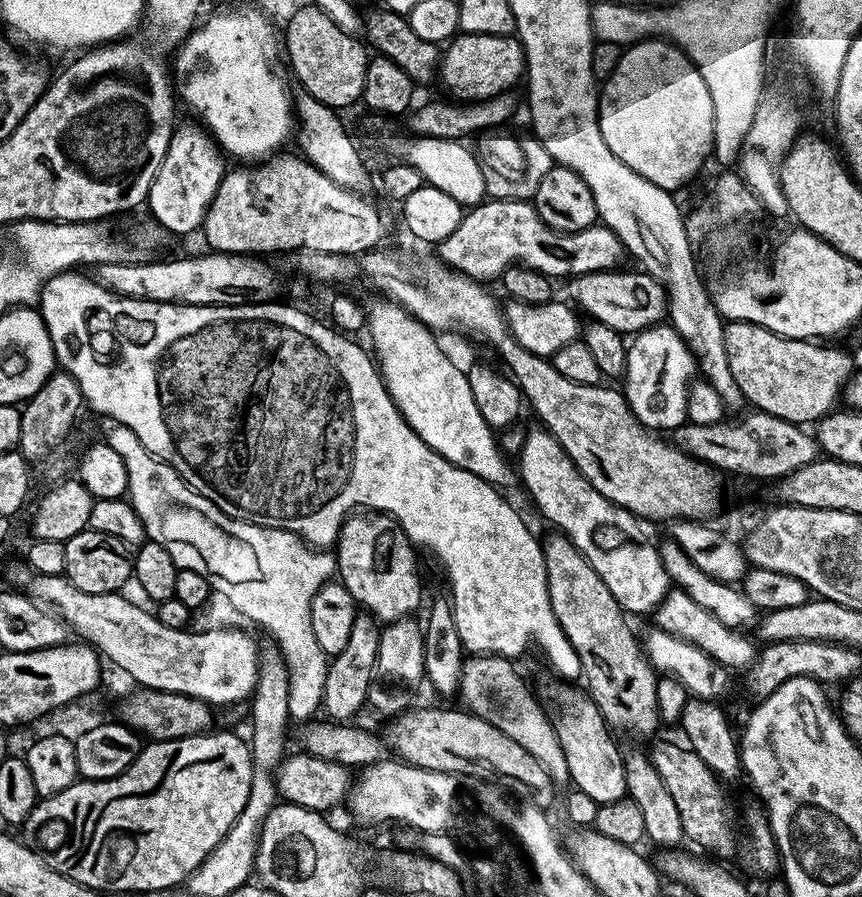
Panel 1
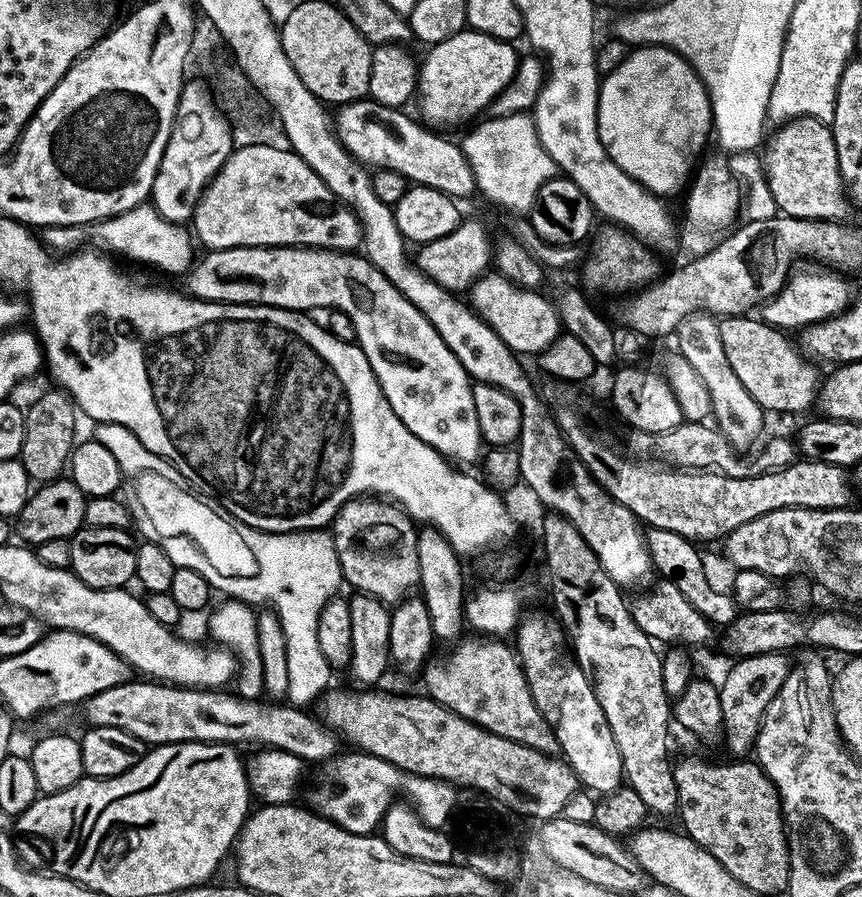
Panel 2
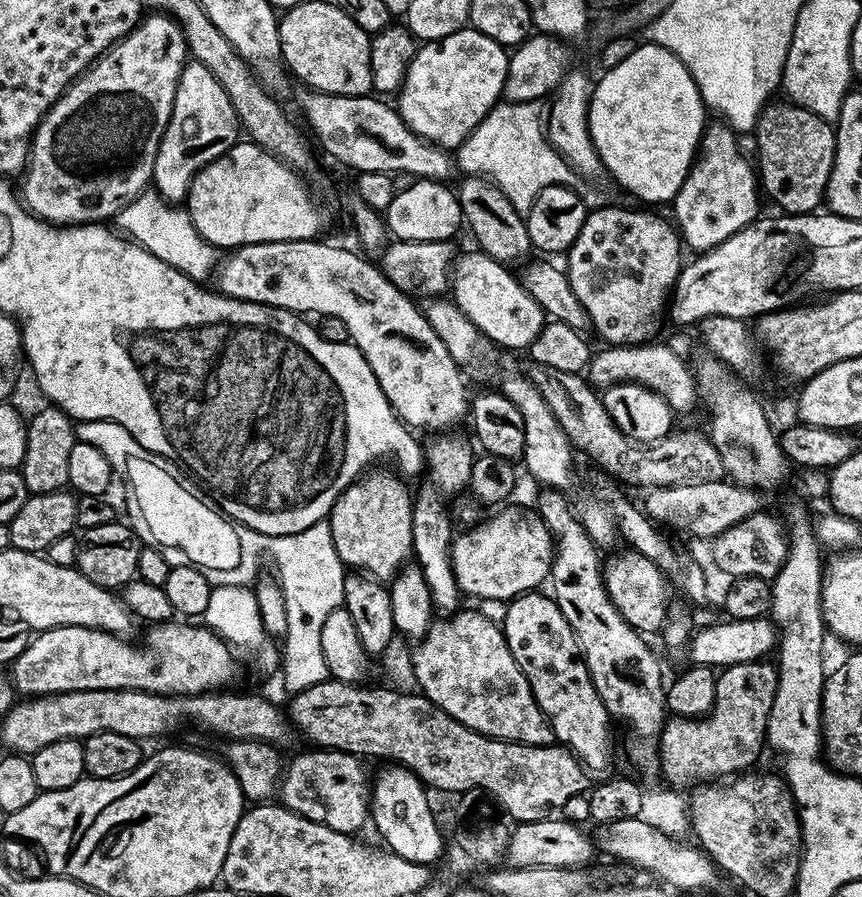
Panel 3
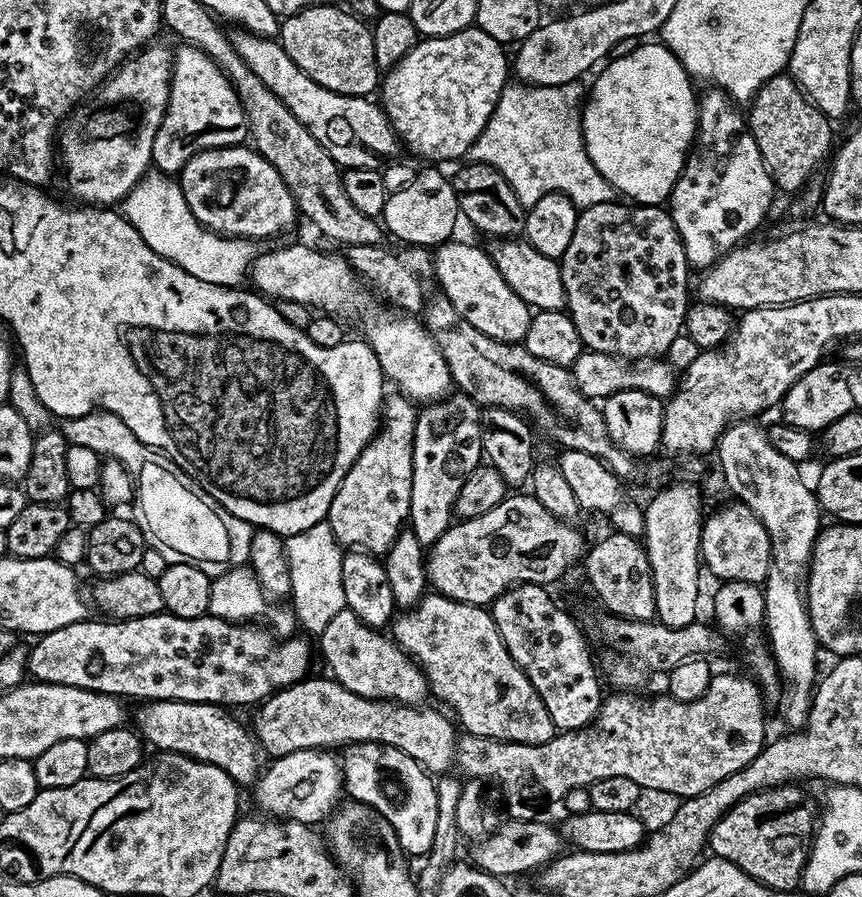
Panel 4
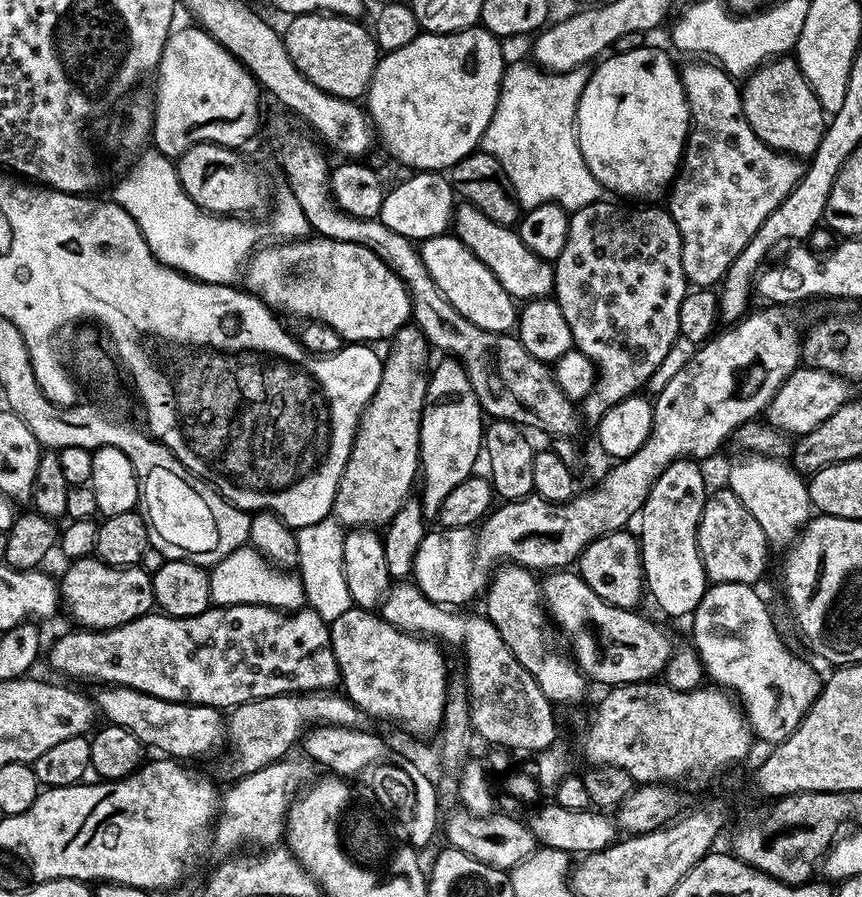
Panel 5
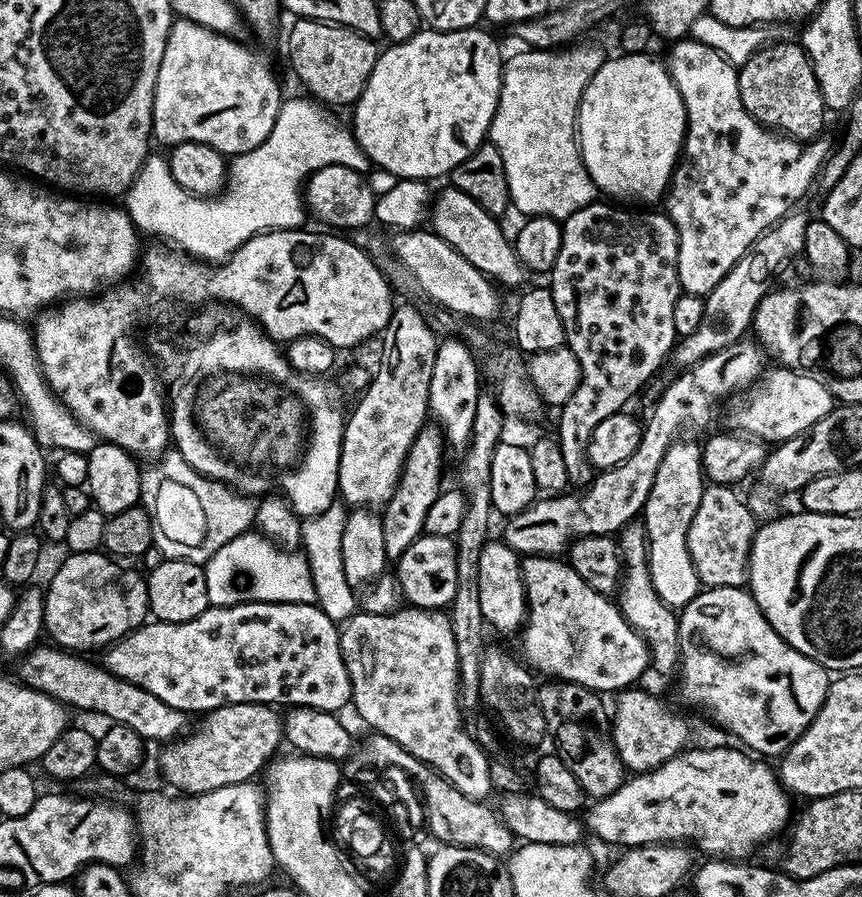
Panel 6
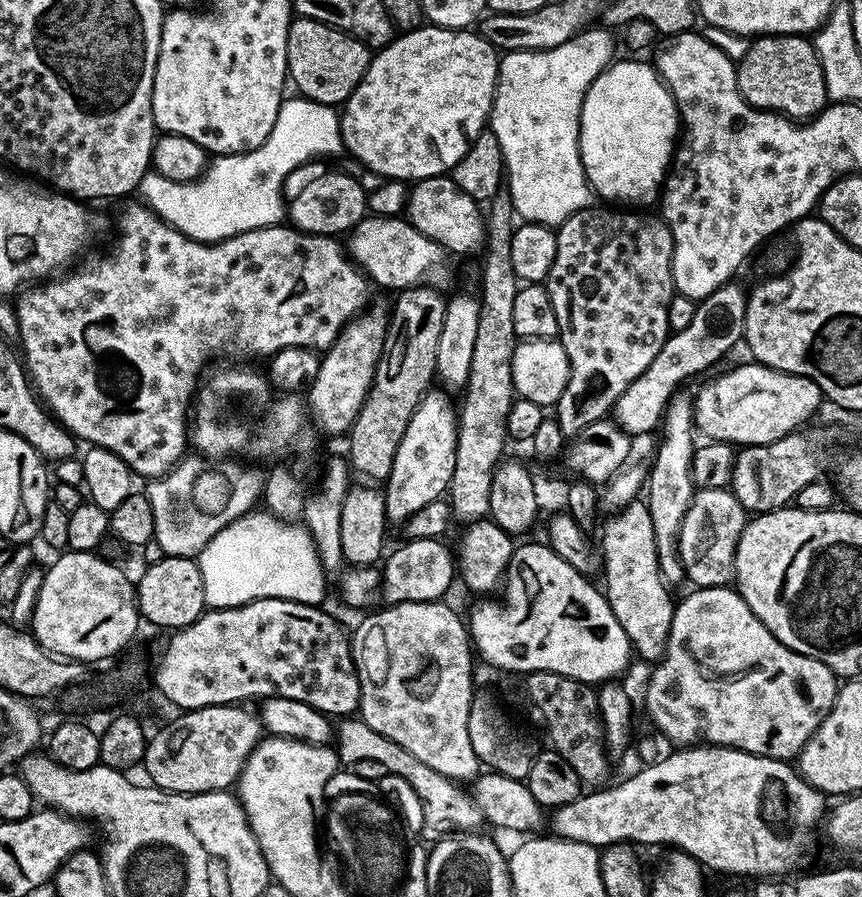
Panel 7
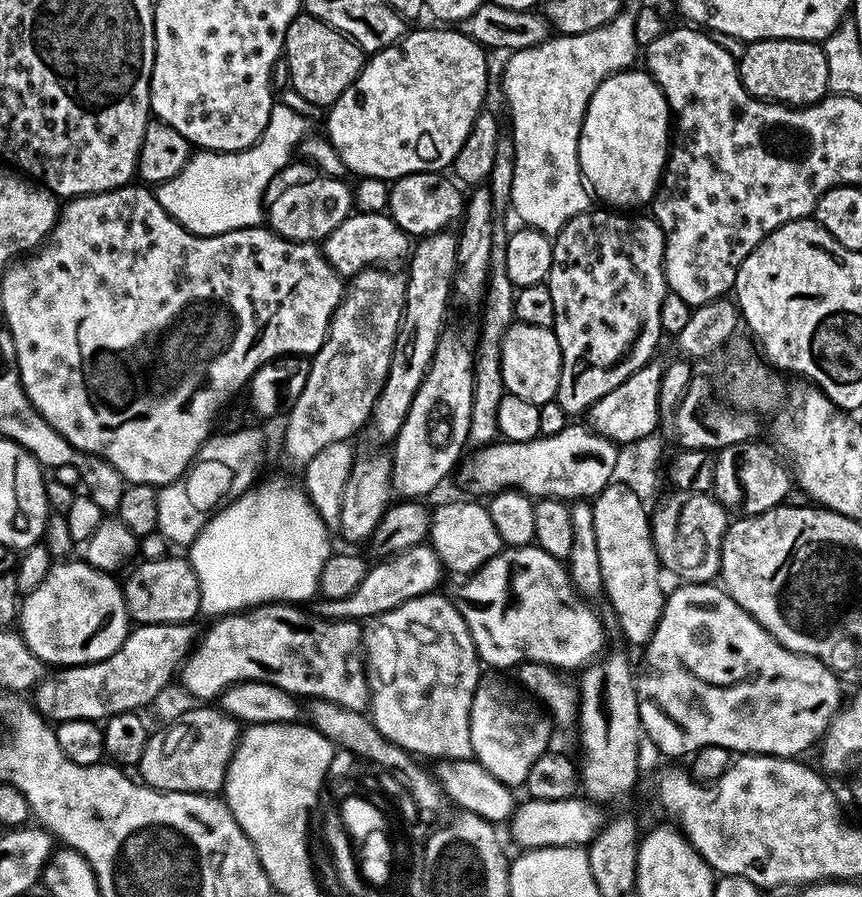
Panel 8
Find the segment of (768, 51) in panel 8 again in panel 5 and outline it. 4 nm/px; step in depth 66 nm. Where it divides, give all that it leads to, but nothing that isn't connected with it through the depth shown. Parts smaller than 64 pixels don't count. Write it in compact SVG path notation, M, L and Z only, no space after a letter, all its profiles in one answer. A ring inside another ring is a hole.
M773 58L761 64L743 81L740 101L750 130L766 146L797 158L810 158L818 150L824 137L826 113L795 59Z

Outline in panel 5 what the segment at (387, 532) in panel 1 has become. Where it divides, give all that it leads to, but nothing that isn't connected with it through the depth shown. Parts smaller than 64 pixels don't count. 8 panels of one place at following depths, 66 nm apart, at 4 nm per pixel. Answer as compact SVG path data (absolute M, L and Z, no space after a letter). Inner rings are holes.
M415 326L398 329L390 344L392 353L383 357L384 369L378 390L374 390L360 415L350 458L342 470L332 503L331 515L348 530L383 529L410 498L418 480L420 423L428 389L426 369L429 367L430 345Z

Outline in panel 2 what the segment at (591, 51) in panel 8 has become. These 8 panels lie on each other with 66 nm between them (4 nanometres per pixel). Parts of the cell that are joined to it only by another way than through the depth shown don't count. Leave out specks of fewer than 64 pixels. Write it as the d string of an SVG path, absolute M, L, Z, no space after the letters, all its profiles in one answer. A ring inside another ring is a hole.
M528 112L487 119L481 119L477 128L469 127L462 139L466 162L474 170L476 192L508 212L531 213L538 190L558 175L554 158L546 154L536 133L536 122Z

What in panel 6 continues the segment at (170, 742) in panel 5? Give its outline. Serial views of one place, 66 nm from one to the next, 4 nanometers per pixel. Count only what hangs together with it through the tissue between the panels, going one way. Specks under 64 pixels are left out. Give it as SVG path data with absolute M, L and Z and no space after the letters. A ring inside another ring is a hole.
M48 644L37 645L24 654L19 661L17 679L27 685L54 697L67 707L92 710L104 714L115 724L130 726L145 741L158 741L158 744L177 739L184 731L187 715L168 706L160 698L155 698L144 687L124 679L118 679L99 663L92 664L81 655L74 655L65 649Z

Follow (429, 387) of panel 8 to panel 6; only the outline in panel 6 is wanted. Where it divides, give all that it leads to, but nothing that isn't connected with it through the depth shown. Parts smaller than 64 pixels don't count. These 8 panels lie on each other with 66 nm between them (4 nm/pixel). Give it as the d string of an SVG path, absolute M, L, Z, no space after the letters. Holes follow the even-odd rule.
M426 426L416 437L406 454L404 469L400 475L398 486L394 490L392 497L387 504L383 505L380 521L382 522L382 539L386 545L386 554L389 561L395 562L400 559L406 550L424 532L426 514L430 506L439 498L442 491L440 485L440 475L444 472L444 433L439 427Z

